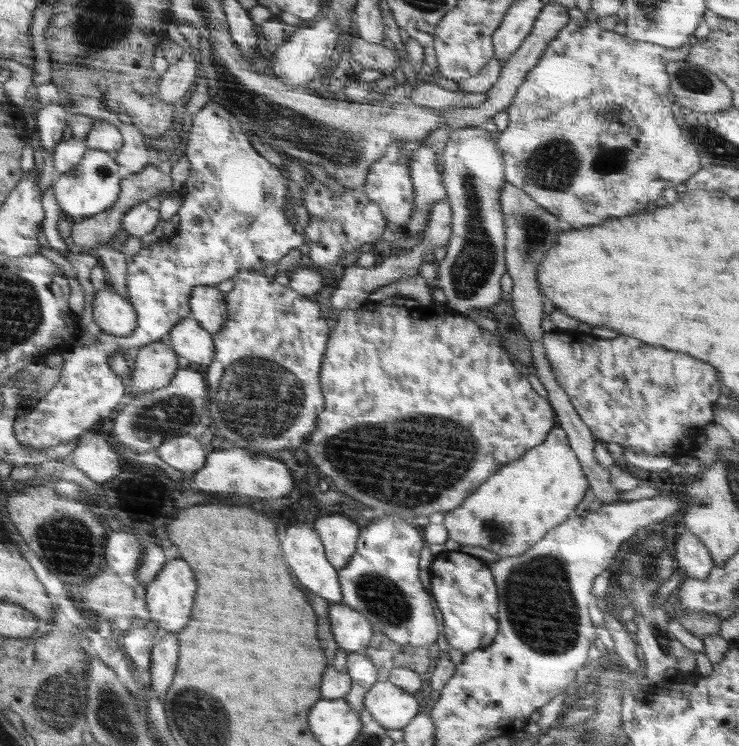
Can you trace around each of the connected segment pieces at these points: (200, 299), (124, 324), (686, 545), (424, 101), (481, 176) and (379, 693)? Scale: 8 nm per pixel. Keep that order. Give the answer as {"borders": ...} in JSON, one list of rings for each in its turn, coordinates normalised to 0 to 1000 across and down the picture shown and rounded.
{"borders":[[[[292,383],[264,385],[263,394],[257,397],[256,420],[276,442],[287,448],[300,444],[306,432],[300,390],[292,389]]],[[[150,386],[129,391],[124,418],[137,444],[162,453],[177,449],[187,437],[187,417],[181,409]]],[[[932,712],[915,721],[911,736],[915,753],[919,761],[923,761],[926,772],[953,777],[968,761],[966,751],[958,737]]],[[[579,109],[570,110],[552,126],[552,135],[560,139],[598,146],[599,143],[614,142],[616,145],[641,143],[658,137],[658,125],[609,122]]],[[[654,168],[633,169],[612,176],[604,189],[598,206],[599,247],[605,257],[605,267],[612,279],[612,314],[605,327],[605,339],[601,347],[589,353],[594,386],[598,386],[605,399],[605,410],[620,418],[633,418],[644,413],[658,418],[660,410],[671,408],[679,399],[677,373],[682,367],[682,286],[677,269],[677,257],[685,243],[685,218],[681,214],[681,201],[674,188],[662,180]]],[[[525,912],[521,914],[510,913],[493,933],[493,950],[503,956],[506,965],[512,966],[521,977],[543,977],[551,973],[562,962],[568,952],[563,936],[552,930],[551,925],[541,924],[540,920],[530,918]]]]}

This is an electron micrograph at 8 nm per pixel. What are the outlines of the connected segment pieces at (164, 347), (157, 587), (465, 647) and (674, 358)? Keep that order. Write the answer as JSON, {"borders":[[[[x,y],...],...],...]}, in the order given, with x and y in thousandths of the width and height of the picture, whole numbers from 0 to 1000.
{"borders":[[[[214,456],[189,466],[183,481],[181,493],[179,499],[175,499],[171,509],[179,511],[181,515],[175,521],[179,529],[194,528],[195,525],[222,520],[237,507],[241,496],[241,475],[225,456]]],[[[246,748],[241,751],[225,752],[222,764],[208,777],[198,784],[198,815],[202,818],[204,831],[210,834],[212,842],[218,840],[227,849],[240,849],[257,834],[257,818],[260,818],[260,804],[265,796],[265,775]]],[[[624,739],[601,741],[587,745],[581,759],[583,780],[583,802],[590,804],[599,827],[601,850],[609,869],[624,871],[628,877],[663,866],[674,850],[675,799],[671,799],[668,768],[651,749]]],[[[765,442],[736,445],[736,475],[754,513],[804,587],[817,595],[835,594],[866,609],[908,614],[936,610],[945,599],[942,587],[954,582],[953,571],[961,568],[968,558],[963,542],[977,528],[968,489],[923,471],[874,461],[861,452],[839,448],[829,454],[811,456],[782,456],[781,452],[781,446]]]]}

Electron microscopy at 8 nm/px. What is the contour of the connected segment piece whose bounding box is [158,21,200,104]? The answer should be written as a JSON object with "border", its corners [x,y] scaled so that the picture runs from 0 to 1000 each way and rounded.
{"border":[[[238,28],[225,35],[225,46],[227,51],[242,56],[242,60],[249,64],[248,75],[238,86],[229,88],[218,102],[215,113],[214,131],[222,139],[234,139],[241,131],[253,130],[260,122],[271,94],[267,94],[269,86],[265,68],[250,52],[246,52]]]}

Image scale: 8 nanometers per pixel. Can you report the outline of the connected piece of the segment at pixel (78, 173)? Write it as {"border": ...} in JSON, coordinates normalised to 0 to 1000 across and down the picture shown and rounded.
{"border":[[[120,200],[111,217],[97,229],[84,233],[73,248],[78,272],[88,282],[89,291],[99,296],[111,295],[152,277],[161,267],[162,236],[160,220],[133,200]]]}

